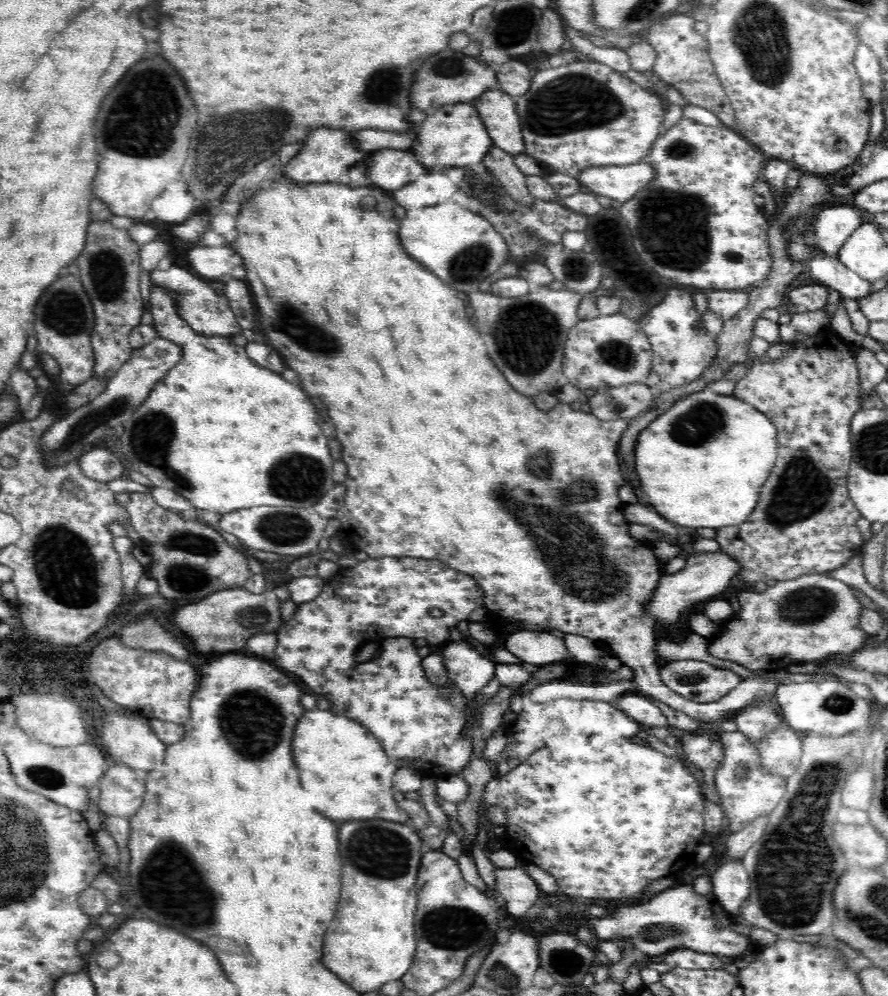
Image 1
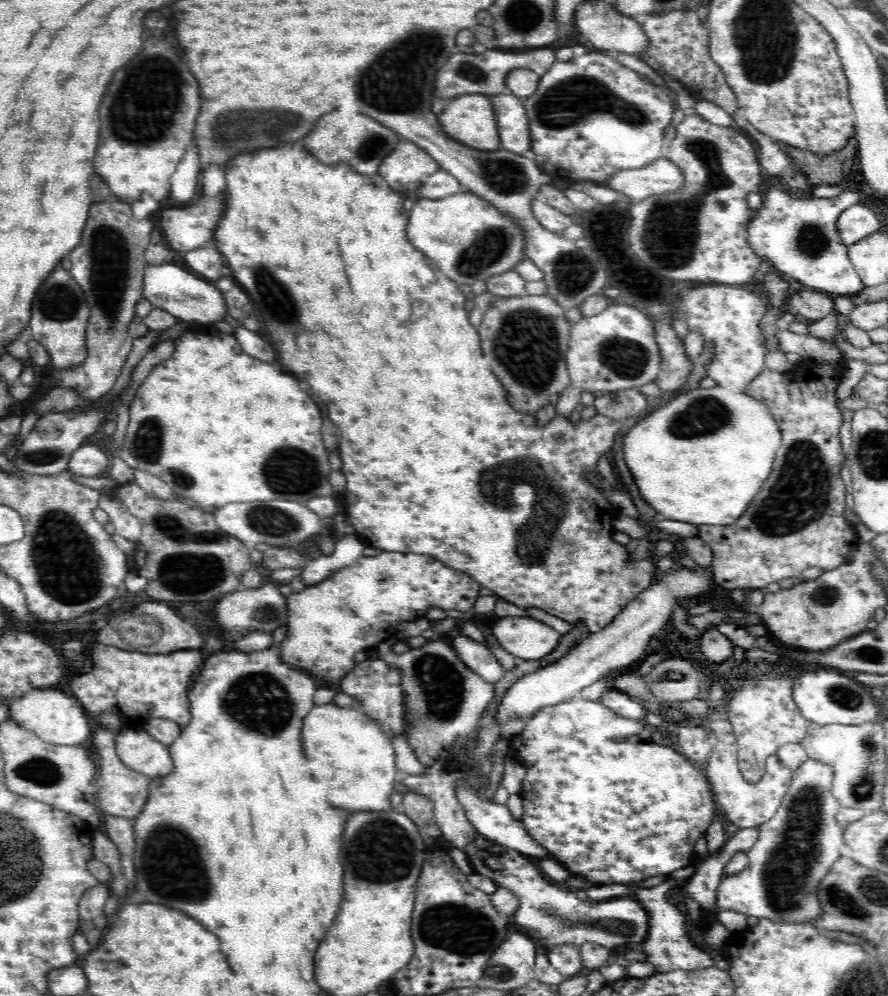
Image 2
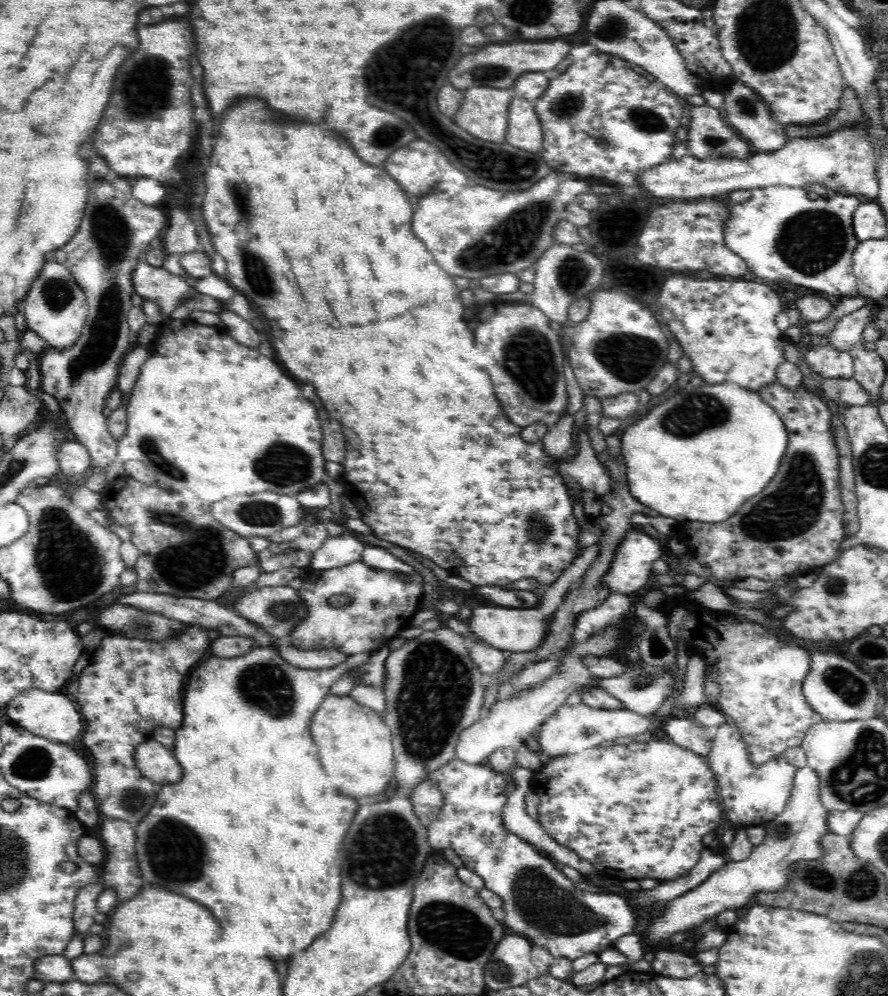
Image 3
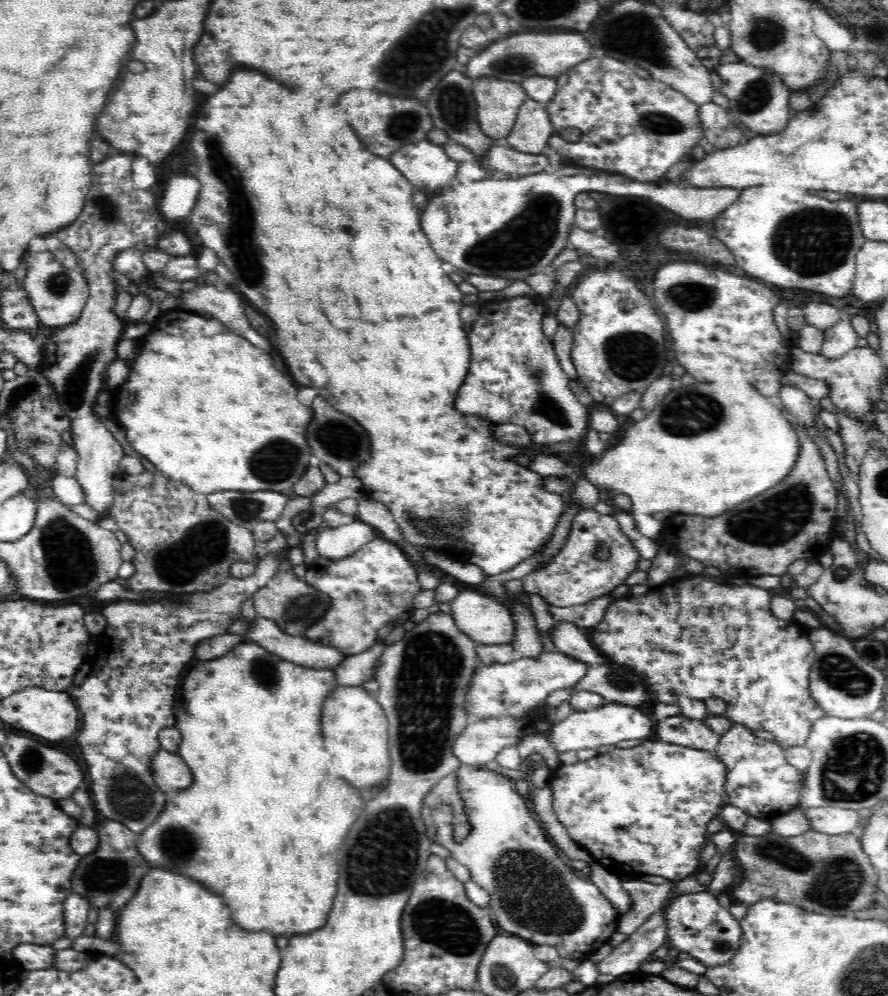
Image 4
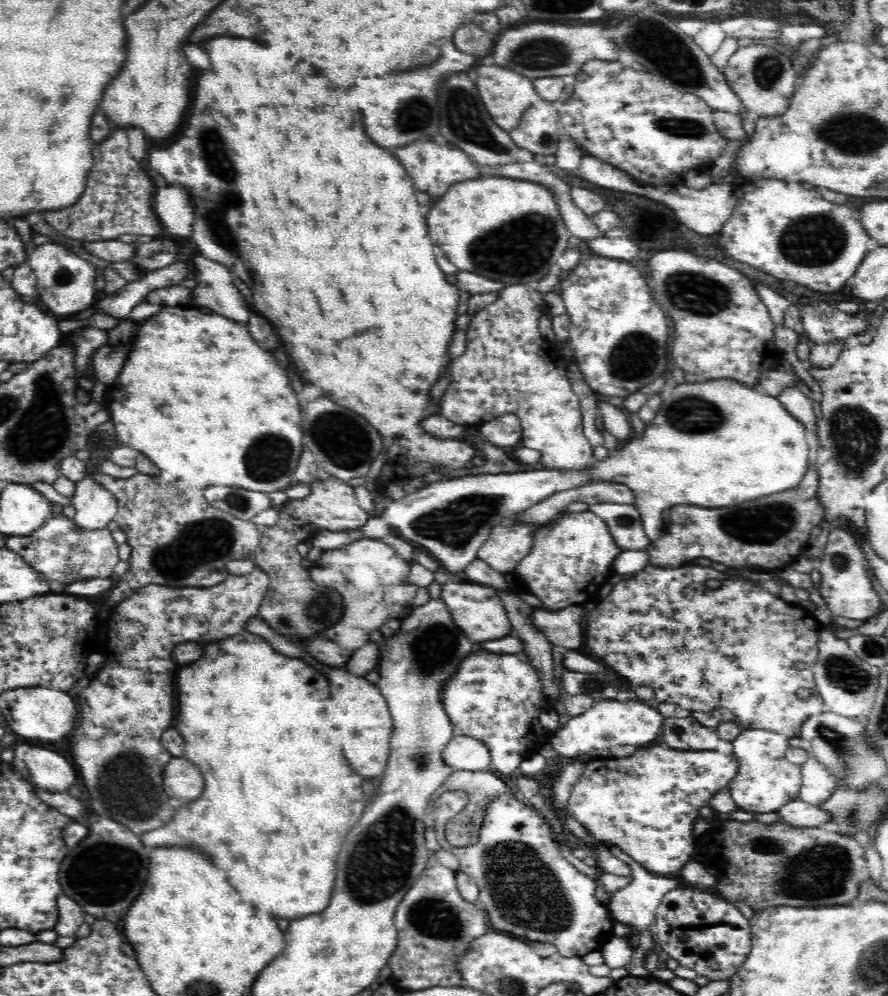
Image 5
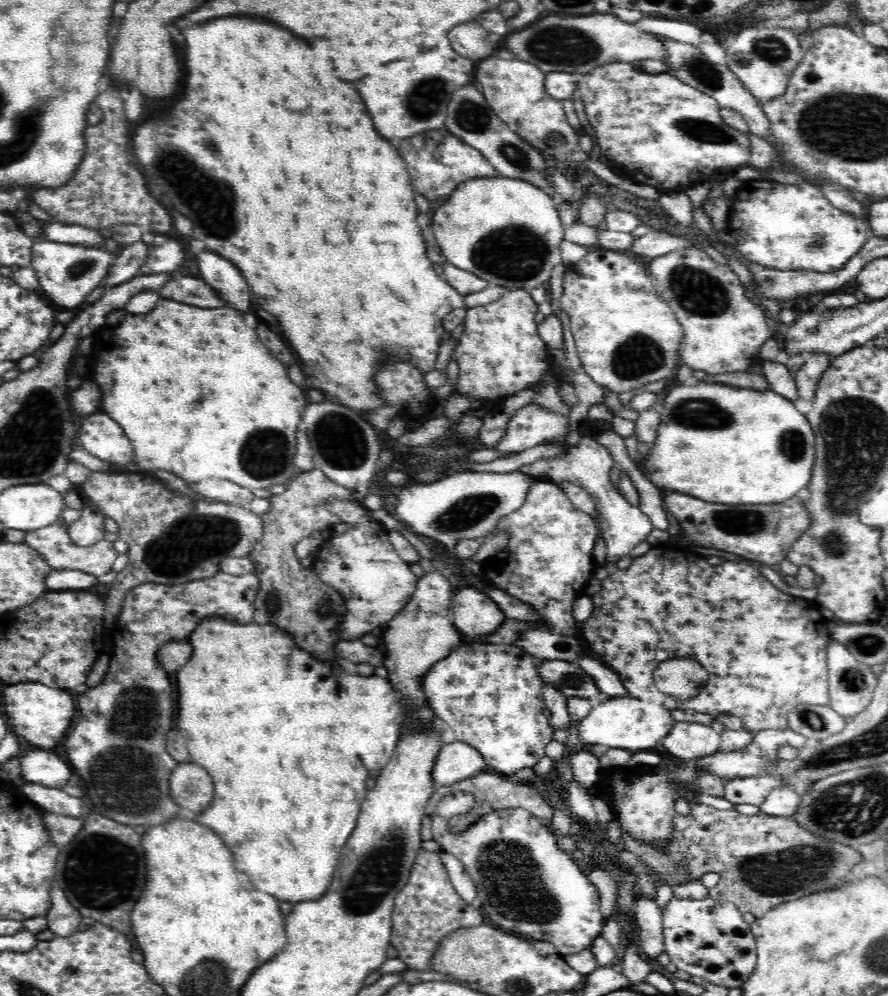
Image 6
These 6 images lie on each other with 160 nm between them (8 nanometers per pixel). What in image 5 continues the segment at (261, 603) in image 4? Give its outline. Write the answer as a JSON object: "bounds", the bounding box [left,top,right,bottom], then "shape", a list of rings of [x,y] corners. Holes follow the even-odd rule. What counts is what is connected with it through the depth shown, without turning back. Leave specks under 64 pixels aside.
{"bounds":[251,476,373,643],"shape":[[[321,476],[309,486],[310,494],[308,496],[302,499],[289,499],[282,508],[278,509],[280,518],[278,518],[274,526],[261,527],[262,538],[251,557],[255,565],[266,572],[270,580],[268,590],[258,610],[258,617],[266,621],[270,628],[277,633],[288,637],[296,643],[306,642],[308,638],[320,636],[324,630],[334,626],[342,618],[344,611],[342,595],[332,588],[326,589],[315,584],[310,577],[309,568],[300,565],[303,557],[298,553],[296,546],[300,542],[310,541],[310,538],[320,529],[340,531],[348,528],[358,528],[358,526],[364,526],[373,516],[370,512],[365,512],[360,508],[359,501],[354,493],[354,487],[348,486],[346,482],[338,478],[333,477],[327,480],[325,476]]]}

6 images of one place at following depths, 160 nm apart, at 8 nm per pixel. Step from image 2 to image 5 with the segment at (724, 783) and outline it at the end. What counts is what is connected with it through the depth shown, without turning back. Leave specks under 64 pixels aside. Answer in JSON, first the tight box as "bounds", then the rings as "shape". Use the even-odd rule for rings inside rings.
{"bounds":[727,728,802,813],"shape":[[[744,728],[732,741],[732,754],[736,755],[739,768],[727,786],[738,808],[751,813],[771,813],[798,798],[802,784],[801,766],[785,757],[786,750],[791,747],[788,740],[790,737],[766,729]]]}

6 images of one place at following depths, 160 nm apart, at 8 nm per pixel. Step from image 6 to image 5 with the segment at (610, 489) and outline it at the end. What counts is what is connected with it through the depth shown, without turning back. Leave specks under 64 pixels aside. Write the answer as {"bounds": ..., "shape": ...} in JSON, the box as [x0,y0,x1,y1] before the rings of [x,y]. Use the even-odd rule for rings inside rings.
{"bounds":[439,285,650,551],"shape":[[[510,285],[507,287],[504,286],[504,288],[498,291],[497,299],[494,302],[488,304],[472,316],[471,321],[469,322],[469,327],[465,330],[465,352],[461,356],[452,359],[450,362],[448,369],[451,374],[449,378],[450,382],[441,397],[439,404],[441,410],[440,414],[444,416],[444,418],[454,422],[454,424],[475,426],[481,424],[482,422],[488,422],[501,414],[514,413],[518,415],[518,419],[520,419],[523,428],[522,445],[530,449],[538,450],[542,453],[538,462],[538,466],[540,466],[540,468],[562,471],[586,471],[596,462],[593,447],[590,445],[586,435],[583,433],[580,399],[578,398],[578,394],[571,389],[569,378],[567,377],[569,361],[562,356],[561,351],[556,344],[553,344],[542,337],[540,329],[538,329],[538,320],[540,320],[540,316],[546,312],[548,312],[548,306],[545,298],[542,293],[536,290],[535,285]],[[597,502],[588,506],[588,511],[604,520],[615,543],[624,551],[644,550],[650,546],[641,513],[634,505]]]}

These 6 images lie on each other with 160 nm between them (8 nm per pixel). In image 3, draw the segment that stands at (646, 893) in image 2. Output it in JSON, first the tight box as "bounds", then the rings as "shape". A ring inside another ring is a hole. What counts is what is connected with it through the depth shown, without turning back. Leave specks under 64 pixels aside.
{"bounds":[652,946,703,978],"shape":[[[654,946],[652,953],[655,955],[652,968],[658,973],[670,978],[690,978],[702,971],[703,966],[693,954],[682,955],[670,950],[662,950]]]}

